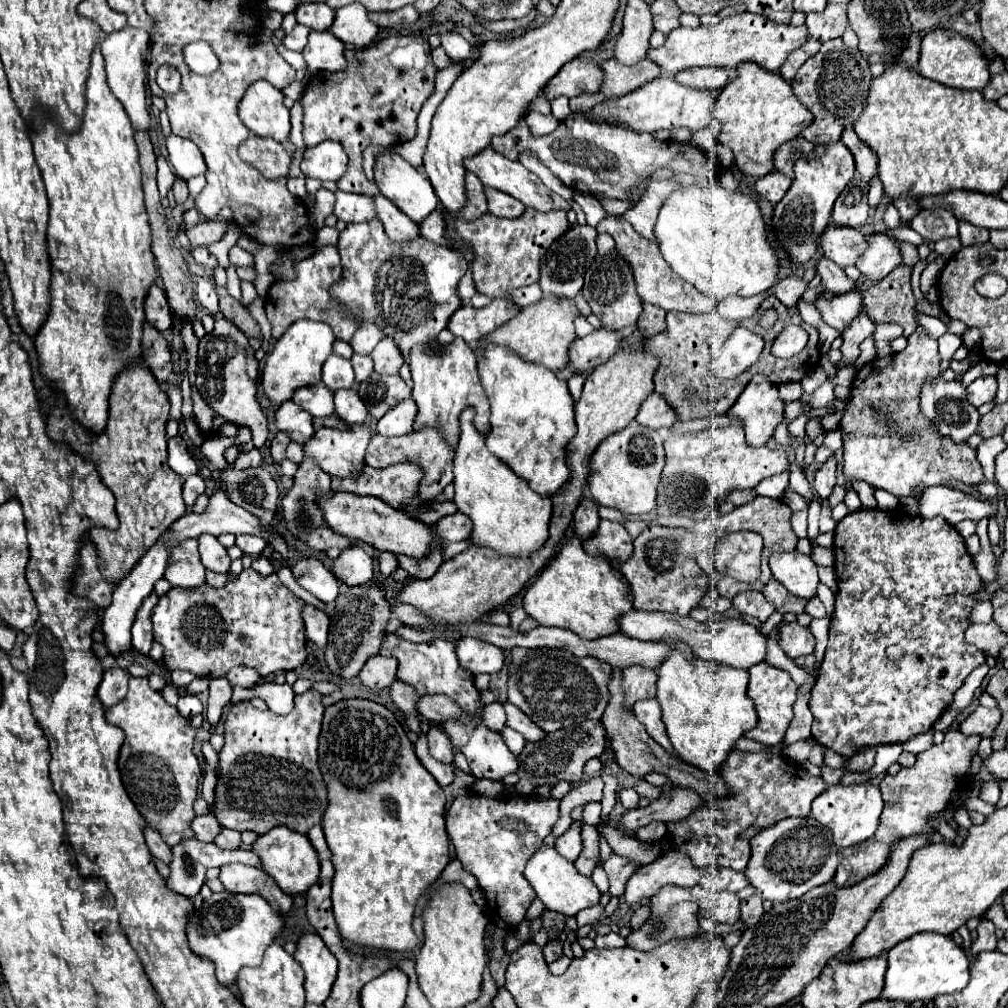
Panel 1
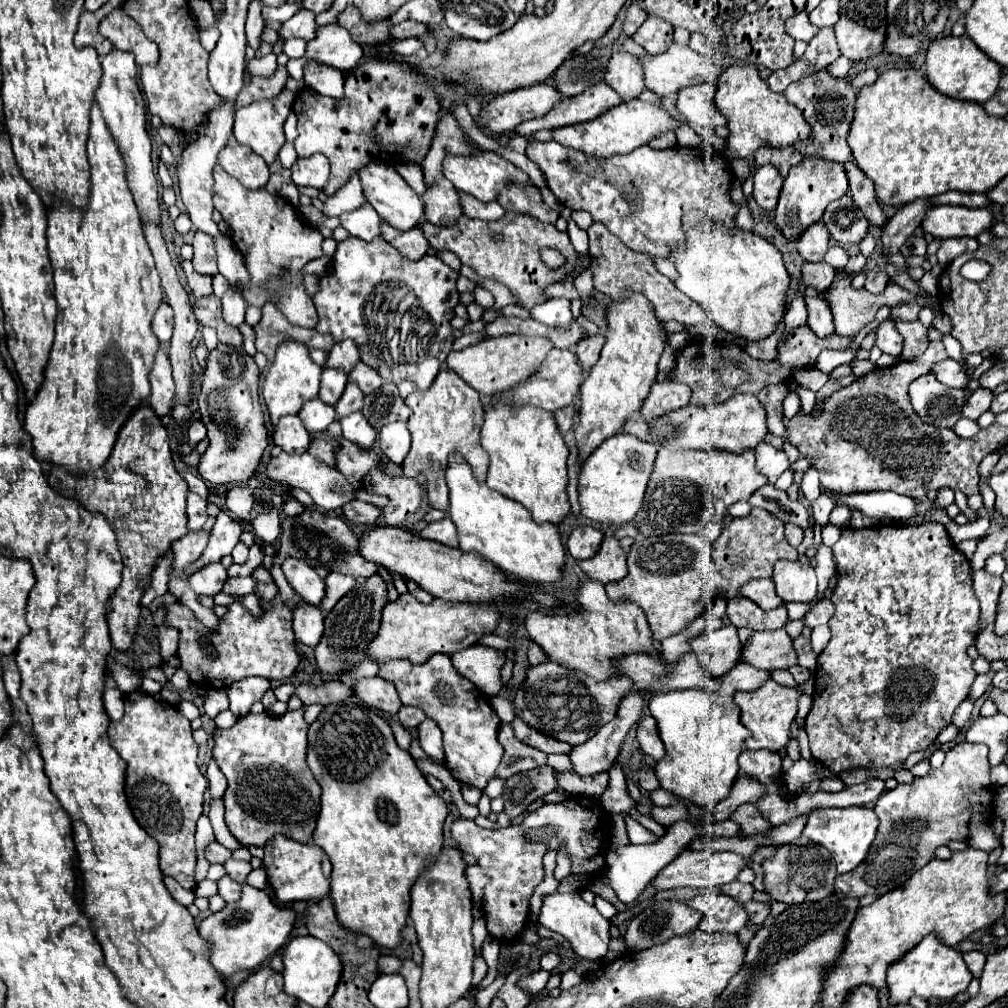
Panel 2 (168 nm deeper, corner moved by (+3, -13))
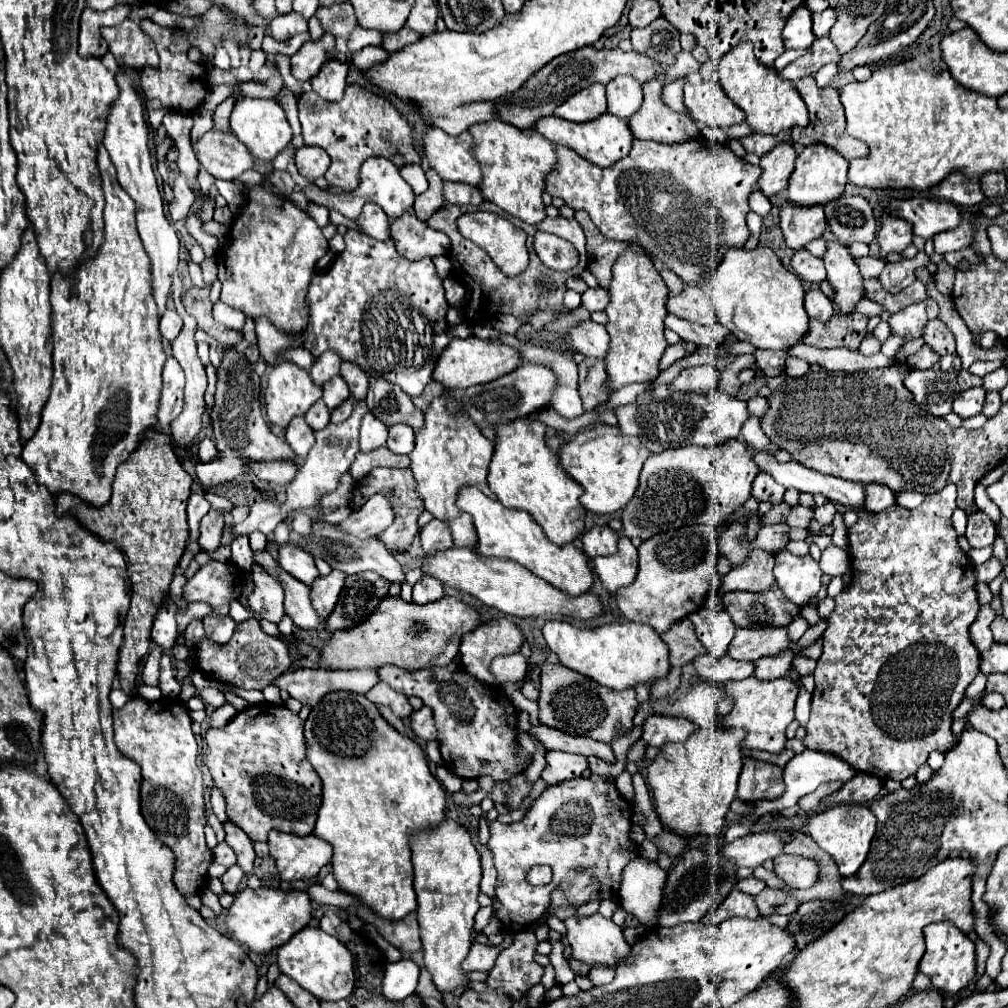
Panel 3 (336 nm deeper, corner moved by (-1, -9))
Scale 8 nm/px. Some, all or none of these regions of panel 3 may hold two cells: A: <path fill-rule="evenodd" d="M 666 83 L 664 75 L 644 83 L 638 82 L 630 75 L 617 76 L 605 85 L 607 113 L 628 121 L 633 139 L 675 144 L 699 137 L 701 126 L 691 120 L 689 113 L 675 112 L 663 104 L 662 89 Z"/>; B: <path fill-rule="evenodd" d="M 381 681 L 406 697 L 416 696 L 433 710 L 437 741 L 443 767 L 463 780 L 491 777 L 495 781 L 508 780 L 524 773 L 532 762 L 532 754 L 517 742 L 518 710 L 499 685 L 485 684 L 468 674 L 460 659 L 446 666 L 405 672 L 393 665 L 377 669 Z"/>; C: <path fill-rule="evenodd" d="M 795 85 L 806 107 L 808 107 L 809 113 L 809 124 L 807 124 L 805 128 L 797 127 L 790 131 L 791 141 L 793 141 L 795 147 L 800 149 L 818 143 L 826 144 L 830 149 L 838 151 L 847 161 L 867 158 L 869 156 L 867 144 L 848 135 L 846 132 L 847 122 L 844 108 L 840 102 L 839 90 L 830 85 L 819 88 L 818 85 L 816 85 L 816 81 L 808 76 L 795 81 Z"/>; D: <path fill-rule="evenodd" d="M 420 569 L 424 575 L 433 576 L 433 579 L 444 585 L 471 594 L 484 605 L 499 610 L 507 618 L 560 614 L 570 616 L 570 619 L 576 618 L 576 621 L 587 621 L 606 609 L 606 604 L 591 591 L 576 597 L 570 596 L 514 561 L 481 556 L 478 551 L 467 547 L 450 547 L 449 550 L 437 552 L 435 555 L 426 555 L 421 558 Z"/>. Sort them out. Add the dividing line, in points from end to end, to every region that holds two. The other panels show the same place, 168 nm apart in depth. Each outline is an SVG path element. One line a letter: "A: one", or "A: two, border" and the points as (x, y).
A: two, border (642, 83), (642, 101), (637, 110), (626, 120)
B: one
C: one
D: one

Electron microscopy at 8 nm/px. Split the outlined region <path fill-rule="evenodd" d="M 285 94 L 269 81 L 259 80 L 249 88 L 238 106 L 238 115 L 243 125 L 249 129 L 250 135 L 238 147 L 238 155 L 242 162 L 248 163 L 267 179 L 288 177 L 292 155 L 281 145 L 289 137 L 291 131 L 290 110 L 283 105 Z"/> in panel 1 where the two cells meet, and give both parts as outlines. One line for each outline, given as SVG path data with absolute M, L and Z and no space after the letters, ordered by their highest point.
M259 80L249 88L238 106L238 115L243 125L249 129L250 134L257 137L274 139L282 143L289 137L291 131L290 110L283 105L285 94L269 81Z
M250 134L238 147L238 155L242 162L248 163L267 179L287 178L293 156L281 144L274 139Z

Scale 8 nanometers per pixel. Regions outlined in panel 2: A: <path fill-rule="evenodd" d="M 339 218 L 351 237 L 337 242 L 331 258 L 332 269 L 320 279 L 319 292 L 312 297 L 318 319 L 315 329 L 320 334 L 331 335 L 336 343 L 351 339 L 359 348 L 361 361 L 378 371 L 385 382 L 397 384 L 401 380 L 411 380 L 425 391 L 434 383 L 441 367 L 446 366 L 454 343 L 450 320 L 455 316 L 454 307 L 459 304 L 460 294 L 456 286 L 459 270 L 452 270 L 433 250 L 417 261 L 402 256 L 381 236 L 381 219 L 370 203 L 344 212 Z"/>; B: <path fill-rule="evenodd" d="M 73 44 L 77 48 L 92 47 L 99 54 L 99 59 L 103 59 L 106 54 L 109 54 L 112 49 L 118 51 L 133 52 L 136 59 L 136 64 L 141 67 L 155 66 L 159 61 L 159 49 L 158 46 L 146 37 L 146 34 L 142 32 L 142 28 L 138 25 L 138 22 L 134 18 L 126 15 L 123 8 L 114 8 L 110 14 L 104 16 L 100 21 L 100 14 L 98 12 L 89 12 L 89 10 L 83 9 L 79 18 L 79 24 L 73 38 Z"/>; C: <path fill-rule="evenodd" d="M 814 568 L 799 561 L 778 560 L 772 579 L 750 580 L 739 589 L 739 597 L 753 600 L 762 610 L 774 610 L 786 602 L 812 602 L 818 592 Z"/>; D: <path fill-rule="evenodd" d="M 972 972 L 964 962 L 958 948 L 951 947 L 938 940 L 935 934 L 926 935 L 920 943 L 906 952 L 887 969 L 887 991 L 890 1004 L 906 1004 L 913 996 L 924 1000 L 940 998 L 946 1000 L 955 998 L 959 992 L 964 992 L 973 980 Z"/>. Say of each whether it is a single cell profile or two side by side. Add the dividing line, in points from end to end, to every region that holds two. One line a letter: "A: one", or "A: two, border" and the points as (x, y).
A: two, border (380, 235), (370, 240), (355, 236), (351, 237)
B: two, border (101, 21), (98, 25), (98, 30), (114, 48)
C: two, border (772, 579), (775, 593), (785, 602)
D: one

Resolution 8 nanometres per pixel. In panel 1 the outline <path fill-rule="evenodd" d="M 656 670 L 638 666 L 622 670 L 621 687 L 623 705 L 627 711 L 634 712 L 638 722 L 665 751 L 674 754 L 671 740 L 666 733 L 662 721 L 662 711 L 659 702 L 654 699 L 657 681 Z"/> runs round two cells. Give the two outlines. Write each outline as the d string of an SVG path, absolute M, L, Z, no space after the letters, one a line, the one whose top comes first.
M631 666L622 670L623 705L627 711L633 712L637 702L655 697L657 678L656 670L648 668Z
M654 698L641 700L636 703L636 706L633 706L633 712L638 722L650 735L650 738L653 738L654 742L661 745L665 751L674 754L671 740L669 740L662 721L662 711L659 702Z

